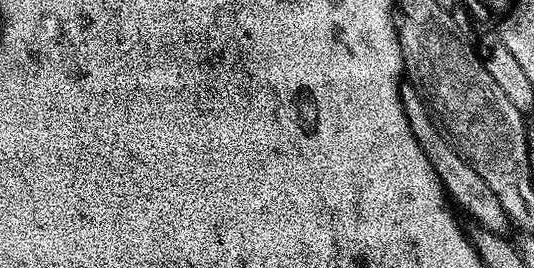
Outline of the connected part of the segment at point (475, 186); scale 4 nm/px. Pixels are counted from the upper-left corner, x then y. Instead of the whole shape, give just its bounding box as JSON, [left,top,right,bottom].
[398,83,510,234]

